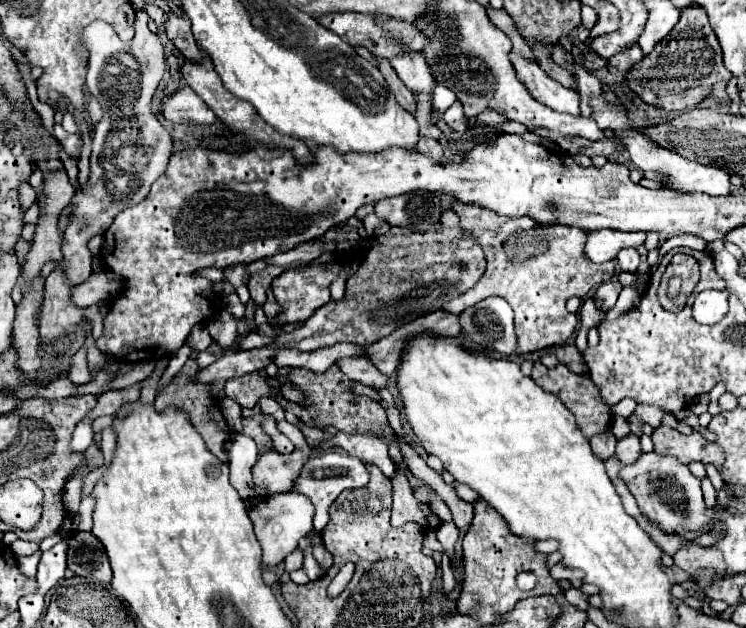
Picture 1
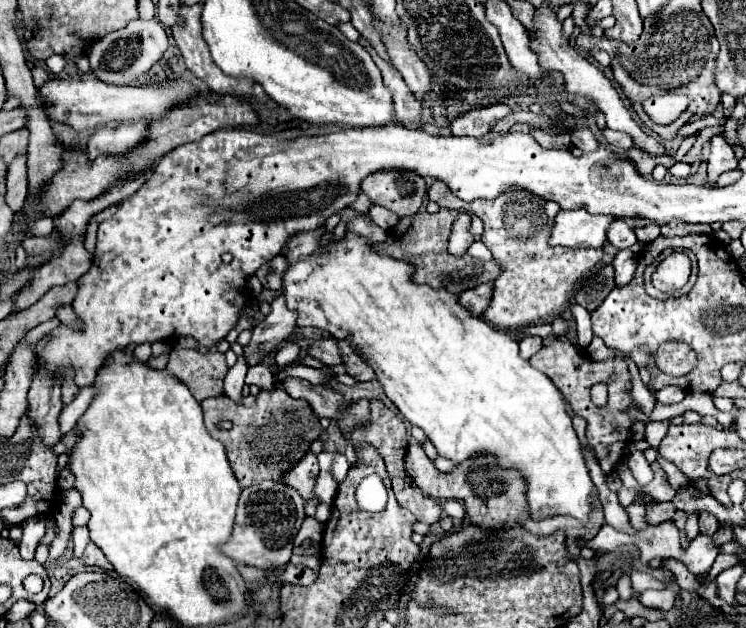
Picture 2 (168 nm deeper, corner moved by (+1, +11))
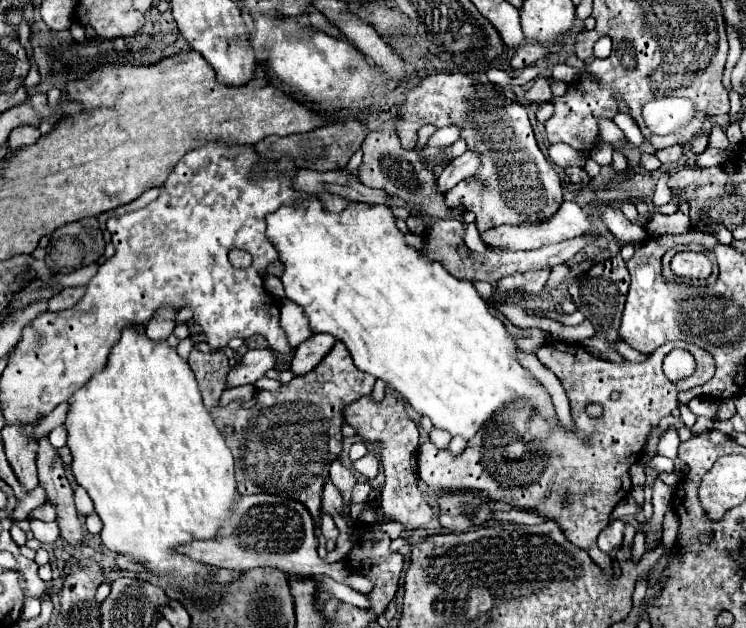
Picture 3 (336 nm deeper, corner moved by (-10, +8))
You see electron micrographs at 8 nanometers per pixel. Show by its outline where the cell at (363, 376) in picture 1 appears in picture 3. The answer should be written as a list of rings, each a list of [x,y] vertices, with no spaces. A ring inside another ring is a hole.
[[[316,333],[310,339],[306,339],[304,343],[300,343],[296,347],[294,359],[292,359],[292,371],[296,375],[304,375],[308,371],[312,371],[326,355],[328,351],[334,347],[336,337],[328,335],[328,333]]]

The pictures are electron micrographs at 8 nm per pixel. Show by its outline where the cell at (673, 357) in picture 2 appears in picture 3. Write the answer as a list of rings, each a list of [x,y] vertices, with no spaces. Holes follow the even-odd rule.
[[[562,341],[542,345],[536,351],[536,357],[562,381],[570,399],[576,433],[564,427],[552,431],[542,419],[530,417],[528,411],[514,405],[514,409],[510,407],[496,413],[468,443],[460,457],[452,457],[448,449],[436,449],[430,441],[422,443],[418,447],[418,477],[436,491],[476,489],[490,501],[534,511],[544,519],[556,521],[566,538],[584,549],[606,577],[612,577],[612,561],[596,547],[596,537],[610,523],[614,507],[630,495],[632,483],[628,469],[642,459],[648,433],[662,417],[676,409],[676,395],[680,391],[702,385],[714,375],[714,359],[708,351],[684,341],[664,343],[648,355],[644,363],[604,361],[588,355],[582,345],[566,345]],[[676,347],[694,355],[696,371],[672,383],[662,371],[662,361]],[[588,403],[600,403],[604,407],[600,419],[586,415],[584,409]],[[564,499],[570,499],[572,503],[564,507]]]

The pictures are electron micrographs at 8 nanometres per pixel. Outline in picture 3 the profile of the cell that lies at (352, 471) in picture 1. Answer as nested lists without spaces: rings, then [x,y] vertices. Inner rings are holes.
[[[356,481],[354,489],[352,489],[352,503],[366,503],[370,491],[372,491],[372,485],[370,485],[370,483]]]

